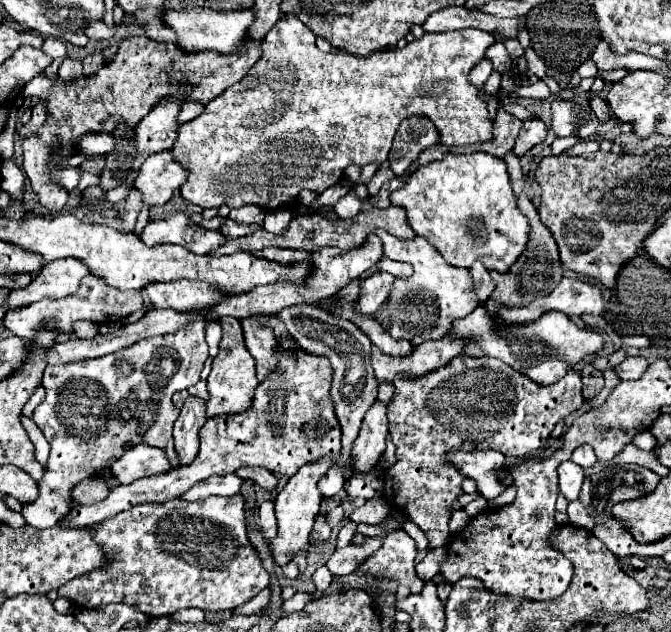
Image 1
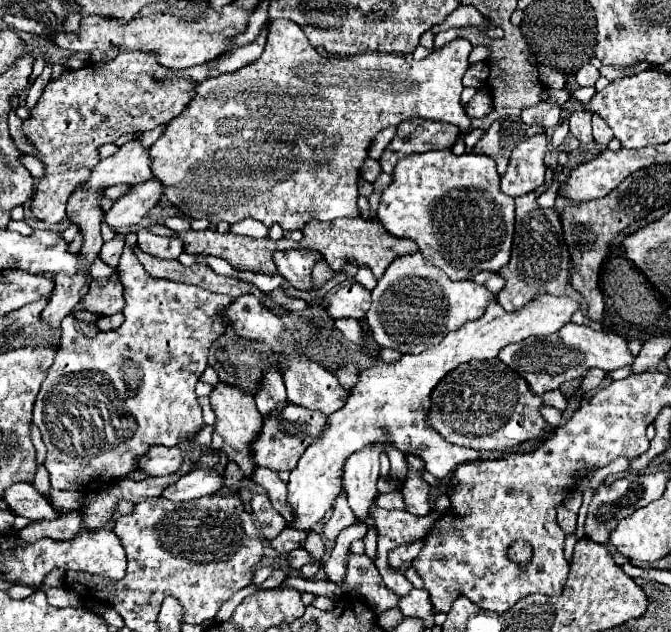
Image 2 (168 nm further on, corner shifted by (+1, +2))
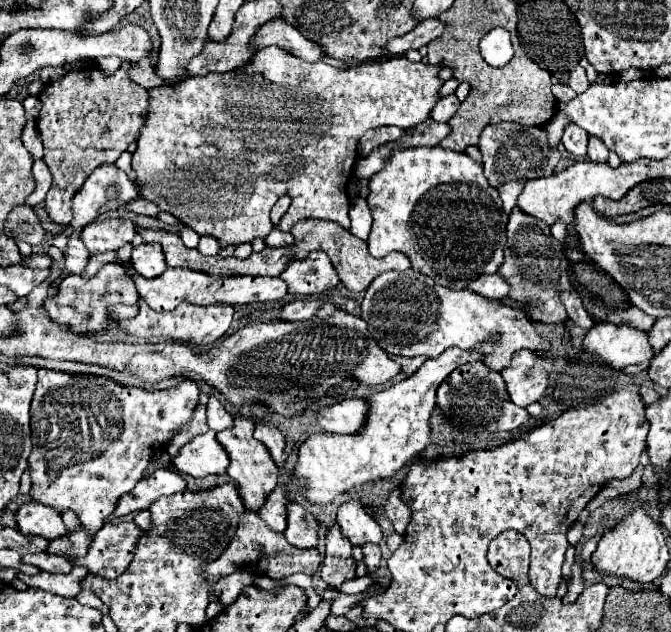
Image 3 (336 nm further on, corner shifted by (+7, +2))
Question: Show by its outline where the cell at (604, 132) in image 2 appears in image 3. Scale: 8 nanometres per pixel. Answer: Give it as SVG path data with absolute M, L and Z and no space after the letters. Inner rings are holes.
M590 137L588 159L594 161L594 163L606 163L608 161L608 147L604 147L604 143L596 137Z

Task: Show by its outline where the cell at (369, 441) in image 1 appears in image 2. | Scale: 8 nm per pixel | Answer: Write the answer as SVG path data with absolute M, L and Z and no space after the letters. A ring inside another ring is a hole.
M366 445L358 453L352 453L346 459L346 469L342 475L342 483L346 485L348 503L356 517L368 517L368 507L376 497L376 481L378 481L378 465L380 465L378 445Z

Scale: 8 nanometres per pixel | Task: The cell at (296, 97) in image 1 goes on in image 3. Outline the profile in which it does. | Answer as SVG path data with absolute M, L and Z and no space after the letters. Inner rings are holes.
M264 47L256 53L256 57L238 71L232 73L208 73L204 77L188 77L174 89L170 87L154 87L148 89L148 113L144 117L144 129L140 129L140 137L136 139L138 147L132 153L132 169L136 171L138 177L138 187L144 199L156 203L160 209L172 213L176 219L180 219L184 225L190 225L198 235L212 235L218 239L220 249L226 249L228 245L240 245L240 243L252 243L254 239L264 239L272 229L274 223L270 221L270 209L278 201L280 195L290 193L292 195L292 205L290 209L282 215L278 229L280 231L290 231L290 227L300 221L300 219L328 219L344 229L350 229L350 201L346 195L346 183L352 175L354 161L356 161L356 149L358 141L368 129L384 127L384 125L396 125L400 129L412 129L420 123L424 123L430 117L432 107L438 101L438 91L442 87L442 81L436 77L436 73L442 67L430 65L430 63L412 63L406 57L388 57L380 61L368 61L360 63L358 67L350 67L346 71L336 69L326 63L304 63L302 59L294 57L292 53L280 49L280 47Z

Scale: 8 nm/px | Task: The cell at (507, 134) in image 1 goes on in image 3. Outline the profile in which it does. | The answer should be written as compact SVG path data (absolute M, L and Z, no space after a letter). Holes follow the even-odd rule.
M498 123L488 125L480 135L480 153L484 157L484 173L492 187L500 187L506 181L530 181L538 177L548 177L554 173L560 153L550 149L546 141L544 127L522 127L518 123Z

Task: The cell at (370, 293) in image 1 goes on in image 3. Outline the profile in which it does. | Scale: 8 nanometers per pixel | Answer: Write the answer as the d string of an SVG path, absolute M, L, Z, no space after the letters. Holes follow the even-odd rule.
M316 297L316 299L296 299L296 301L290 301L282 307L280 311L280 319L282 321L306 321L310 319L316 309L326 301L328 297Z

